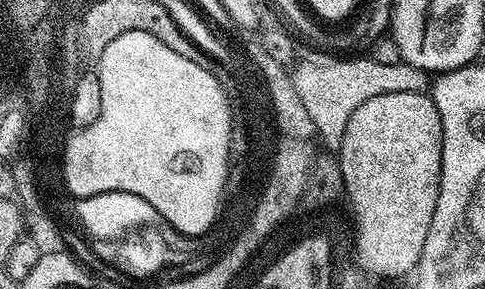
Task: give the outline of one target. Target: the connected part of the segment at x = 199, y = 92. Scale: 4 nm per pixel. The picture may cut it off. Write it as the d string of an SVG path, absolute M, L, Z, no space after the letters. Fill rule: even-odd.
M130 30L112 40L102 52L96 66L98 73L98 118L94 122L77 130L66 142L66 157L68 164L66 173L69 174L70 185L65 190L74 199L87 198L94 195L94 189L134 189L134 193L142 193L143 197L150 197L154 205L158 205L160 215L169 217L170 222L178 225L178 229L187 229L189 234L198 230L206 229L207 224L214 217L215 202L218 201L218 192L223 183L223 168L226 158L226 133L228 118L226 113L225 97L222 97L221 89L212 79L207 76L207 69L197 65L193 56L185 55L184 52L165 45L155 35L148 34L147 31Z

